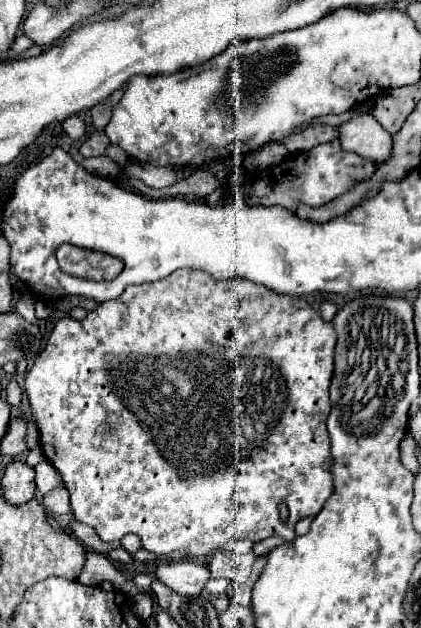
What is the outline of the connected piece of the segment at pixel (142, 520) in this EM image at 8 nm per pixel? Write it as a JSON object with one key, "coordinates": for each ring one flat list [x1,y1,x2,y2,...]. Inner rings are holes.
{"coordinates":[[183,268,183,270,177,270,173,272,169,278,163,278,159,282,149,282,149,284,139,284,139,286,129,286,117,300,109,300,105,304,99,304,95,310,87,312,87,316,83,320,75,320,75,318,61,318,49,340,47,340,47,346,39,352,39,356,35,358,33,362,33,368,25,374,25,392,27,392,27,398,29,398,29,404,31,404,31,418,33,422,37,424,39,428,39,442,41,442,41,450,45,454,45,458,61,472,63,480,65,480,65,486,69,490,69,496,71,496,71,510,73,510,73,516,75,520,91,526,97,536,103,540,103,542,113,542,113,540,121,540,125,534,135,534,139,536,141,540,141,548,149,550,149,552,155,552,155,554,171,554,175,550,185,550,189,556,207,556,207,554,213,554,219,546,227,544,229,540,251,540,251,542,259,542,259,540,265,540,269,536,281,536,285,540,293,540,295,532,295,524,301,520,301,518,307,518,307,516,317,516,323,508,323,504,327,502,327,498,331,496,333,492,333,478,331,478,331,472,329,472,329,436,327,436,327,416,329,416,329,410,331,410,331,404,329,404,329,384,331,384,331,376,333,376,333,350,335,350,335,330,333,330,333,324,331,322,325,322,321,318,321,314,317,310,313,310,309,306,309,302,301,296,285,296,285,294,277,294,273,292,271,288,265,288,261,284,253,284,251,280,213,280,213,276,207,276,205,272,197,272,197,270,189,270,189,268]]}

